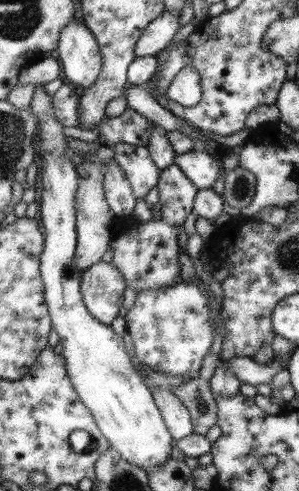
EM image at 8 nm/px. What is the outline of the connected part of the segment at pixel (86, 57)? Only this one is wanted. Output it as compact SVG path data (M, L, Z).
M71 21L60 32L57 63L60 77L79 93L88 89L100 75L101 55L92 34L83 24Z

